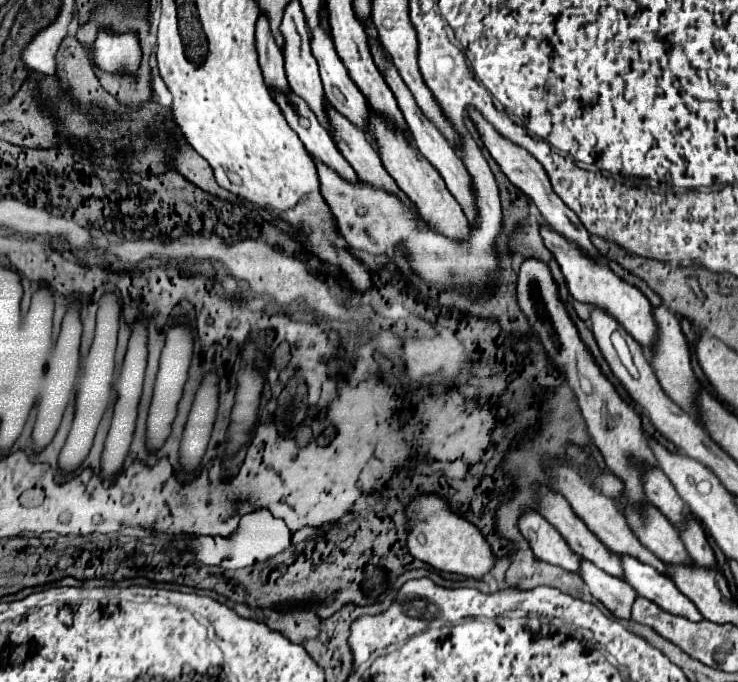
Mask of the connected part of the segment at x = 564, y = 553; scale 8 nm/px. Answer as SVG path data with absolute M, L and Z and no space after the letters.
M524 512L520 518L520 532L530 542L538 560L560 566L568 572L580 572L580 558L570 550L560 532L538 512Z

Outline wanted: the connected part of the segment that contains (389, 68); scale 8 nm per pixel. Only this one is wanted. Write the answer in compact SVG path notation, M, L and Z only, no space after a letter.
M364 20L364 30L366 30L366 36L368 36L368 46L370 46L374 64L376 64L376 68L380 70L382 78L386 80L388 88L392 90L392 94L394 94L394 98L396 98L396 102L398 102L398 108L400 108L400 112L402 112L402 116L404 116L404 120L406 120L406 124L408 124L408 130L412 132L414 146L416 146L416 148L420 150L420 154L422 154L424 158L428 158L430 164L440 172L440 176L442 176L444 182L446 182L446 188L452 192L452 196L454 196L454 198L458 200L458 204L464 208L466 216L472 220L472 212L468 212L468 196L472 196L472 188L468 188L468 172L466 172L462 160L456 156L454 148L446 142L446 138L440 134L440 130L438 130L438 128L422 114L422 110L418 108L418 104L416 104L412 92L408 92L408 86L406 86L404 80L400 78L400 74L398 74L396 66L392 64L388 52L386 52L384 46L380 44L380 40L378 40L378 30L376 30L374 22L372 22L372 20Z

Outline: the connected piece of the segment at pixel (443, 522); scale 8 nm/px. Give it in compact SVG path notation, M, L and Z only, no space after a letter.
M424 496L424 500L416 500L412 508L412 532L408 534L408 550L414 558L452 574L462 574L468 578L482 580L496 564L496 556L492 554L490 544L484 540L480 530L468 520L444 508L444 500L436 500L436 496Z

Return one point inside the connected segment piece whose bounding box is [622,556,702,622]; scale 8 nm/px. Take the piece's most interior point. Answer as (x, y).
(647, 582)

